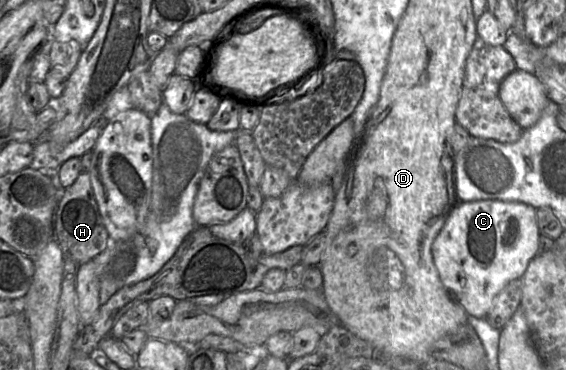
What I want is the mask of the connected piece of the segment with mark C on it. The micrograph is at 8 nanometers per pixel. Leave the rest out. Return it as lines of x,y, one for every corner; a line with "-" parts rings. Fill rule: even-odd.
501,200
459,201
432,243
432,258
442,284
468,316
487,318
493,298
510,281
521,279
529,262
540,252
539,236
536,209
530,205

